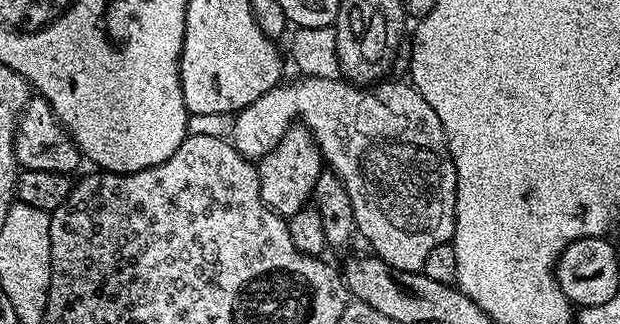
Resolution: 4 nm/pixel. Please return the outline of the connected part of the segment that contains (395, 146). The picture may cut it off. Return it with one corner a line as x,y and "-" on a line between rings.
302,75
294,84
282,82
277,87
271,89
267,94
263,94
263,98
259,98
255,102
251,102
251,106
247,106
241,112
236,113
235,119
231,124
231,143
233,148
247,160
254,162
260,161
273,147
276,146
283,138
283,134
288,128
294,127
295,122
300,121
304,127
317,139
317,145
321,151
321,159
327,165
328,171
331,171
341,179
343,184
347,186
347,194
351,194
351,210
355,210
355,222
357,223
357,232
367,243
370,244
372,251
384,264
390,264
392,268
396,268
398,272
420,272
424,269
427,262
427,254
431,254
431,250
435,250
435,246
443,246
450,243
455,230
455,202
457,201
457,171
455,170
455,162
449,153
447,146
447,138
443,130
443,122
439,122
439,114
435,114
435,110
431,110
431,106
427,106
427,98
423,98
423,94
419,94
412,83
405,84
389,84
390,82
381,82
376,86
361,87
350,84
344,78
333,79
331,77
313,77

